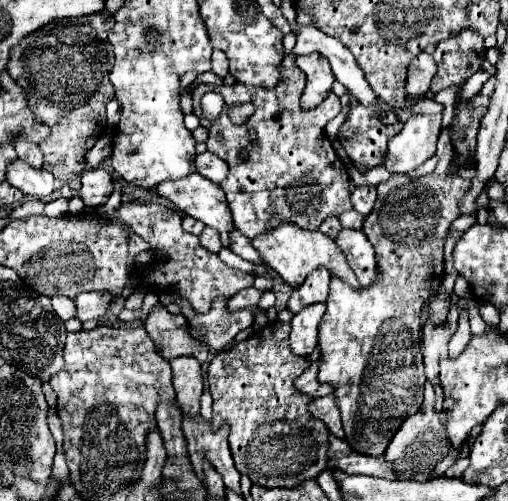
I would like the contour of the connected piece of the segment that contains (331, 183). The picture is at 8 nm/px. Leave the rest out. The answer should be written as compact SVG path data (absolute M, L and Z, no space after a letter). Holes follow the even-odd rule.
M288 54L282 60L282 78L274 88L250 88L240 82L220 86L220 94L226 102L224 112L216 122L200 118L200 126L210 132L206 142L208 150L230 166L230 172L220 186L226 192L234 224L248 238L268 232L268 228L276 228L282 220L290 220L306 230L318 230L324 218L340 216L352 208L350 176L324 132L328 120L340 112L340 98L334 92L328 92L324 102L316 108L304 110L300 106L304 73L300 72L294 60L294 54ZM240 104L252 104L256 110L246 124L238 126L228 118L228 110ZM250 128L256 130L256 142L248 138ZM216 132L224 134L222 142L214 138ZM240 150L250 150L248 162L238 158Z

